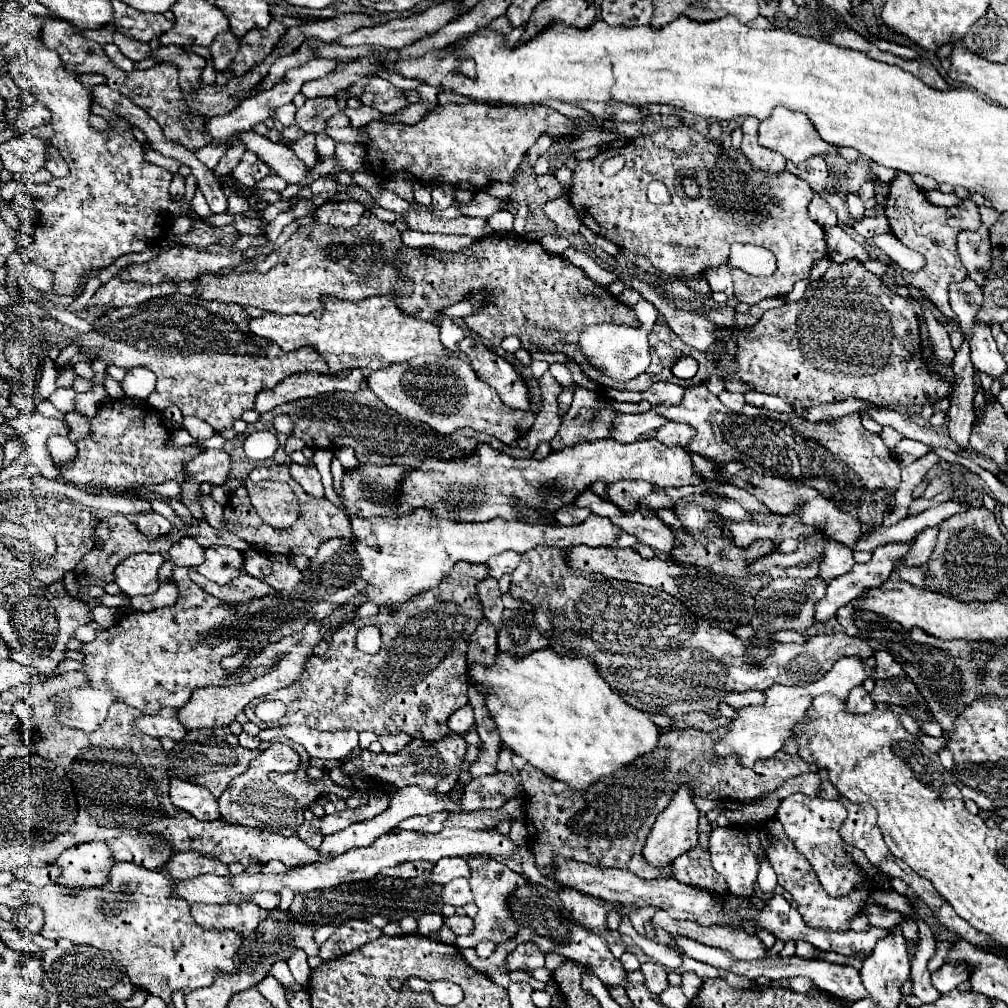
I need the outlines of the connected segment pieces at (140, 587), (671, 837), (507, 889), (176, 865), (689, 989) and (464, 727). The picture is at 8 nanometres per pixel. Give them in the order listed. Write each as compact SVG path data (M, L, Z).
M133 554L115 568L115 584L127 596L157 592L157 570L161 568L161 554Z
M679 788L679 792L673 796L671 804L657 816L655 826L651 828L651 832L647 836L647 842L641 850L645 862L659 868L659 866L673 862L677 856L685 854L687 850L695 848L695 844L697 844L697 818L699 818L699 810L693 804L691 788Z
M473 856L469 858L469 868L471 868L471 878L469 878L469 884L471 884L471 890L473 890L473 898L475 898L475 904L479 906L479 912L477 916L473 918L475 920L475 928L469 936L457 936L455 940L455 946L459 950L465 950L465 948L473 948L477 942L481 940L491 940L495 944L503 944L507 940L511 940L515 934L517 934L517 922L513 920L511 912L509 912L509 898L511 894L517 890L517 886L521 884L527 884L527 880L513 872L507 864L503 862L497 862L493 858L481 858L481 856Z
M177 852L167 862L167 868L163 868L171 878L193 878L201 874L215 874L215 876L229 876L229 866L221 860L215 860L213 856L199 856L197 852Z
M687 972L687 974L683 974L683 984L681 984L681 990L685 992L685 996L687 996L687 998L693 998L693 996L699 992L701 984L703 984L703 980L701 980L697 974Z
M467 704L463 708L459 708L457 712L453 712L453 716L447 720L447 726L457 732L457 734L465 734L467 730L471 730L475 724L473 720L473 708Z

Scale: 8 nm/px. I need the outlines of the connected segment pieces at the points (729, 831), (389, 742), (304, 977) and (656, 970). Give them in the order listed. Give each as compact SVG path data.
M713 828L709 836L709 854L715 872L719 872L733 896L751 896L757 882L759 860L749 850L741 828Z
M397 732L397 734L385 734L385 736L381 736L379 740L381 740L383 750L390 754L399 752L405 744L409 744L409 742L411 742L411 738L409 738L407 734L403 734L403 732Z
M299 948L293 950L293 956L287 960L287 964L289 964L291 974L293 974L293 978L295 978L297 984L307 984L309 982L311 968L307 964L307 956L305 956L303 950L299 950Z
M645 962L645 964L641 966L641 972L645 974L645 986L647 986L653 994L661 994L663 990L669 988L667 970L665 970L661 964Z

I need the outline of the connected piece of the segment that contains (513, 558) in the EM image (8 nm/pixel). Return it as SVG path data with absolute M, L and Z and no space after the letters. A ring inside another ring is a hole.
M505 552L505 554L499 554L499 556L493 556L487 560L487 568L489 568L489 576L491 578L501 578L503 574L511 574L517 564L519 564L521 556L515 554L515 552Z

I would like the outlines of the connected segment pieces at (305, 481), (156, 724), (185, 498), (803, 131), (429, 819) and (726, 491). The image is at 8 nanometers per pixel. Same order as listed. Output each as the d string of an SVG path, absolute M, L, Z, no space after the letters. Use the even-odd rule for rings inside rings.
M291 464L291 478L301 484L301 488L305 490L305 494L313 496L313 498L323 498L323 484L321 484L321 476L317 472L315 466L299 466L299 464Z
M161 708L157 714L149 716L141 716L135 720L135 728L141 730L143 734L149 734L153 738L163 738L169 736L171 740L179 742L185 736L185 728L179 724L179 720L175 720L175 708Z
M185 482L183 486L181 486L181 502L189 508L189 512L195 516L195 518L199 518L199 520L203 520L203 512L201 512L201 504L199 504L199 484L197 482Z
M775 108L771 116L759 124L759 144L783 154L793 164L801 164L809 156L829 150L829 144L811 128L807 116L787 108Z
M437 812L429 816L413 816L397 824L391 832L401 832L401 830L415 830L415 832L425 832L425 834L437 834L443 828L443 822L449 812Z
M731 484L715 486L715 488L711 488L709 492L713 492L713 494L719 494L719 496L724 496L737 501L748 512L763 513L767 515L773 514L773 512L765 506L765 504L758 501L757 498L749 494L749 492L741 488L737 488Z

